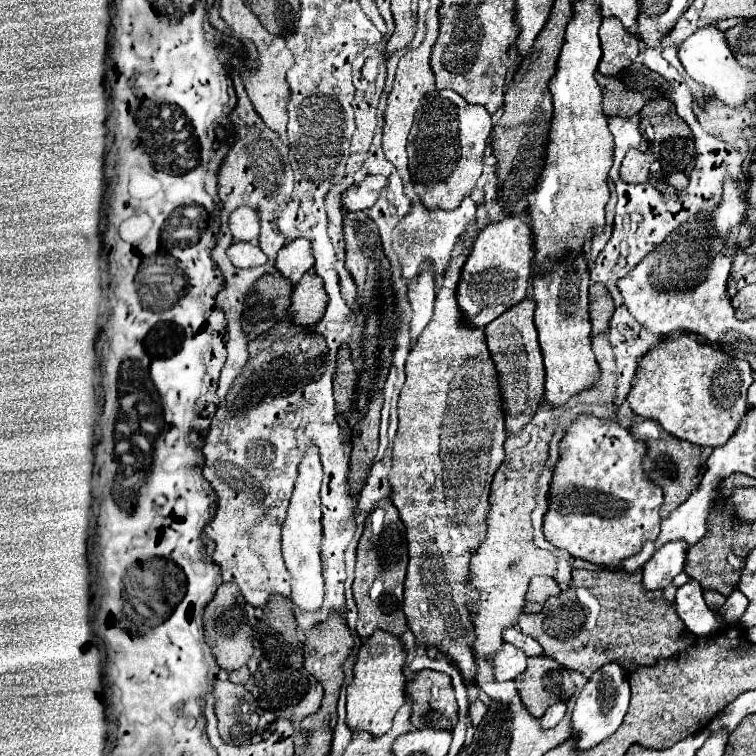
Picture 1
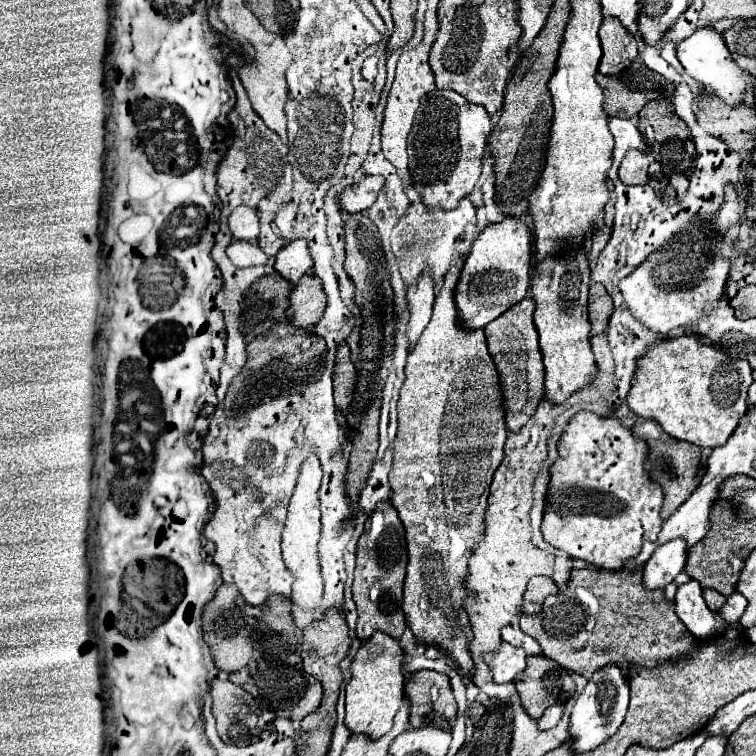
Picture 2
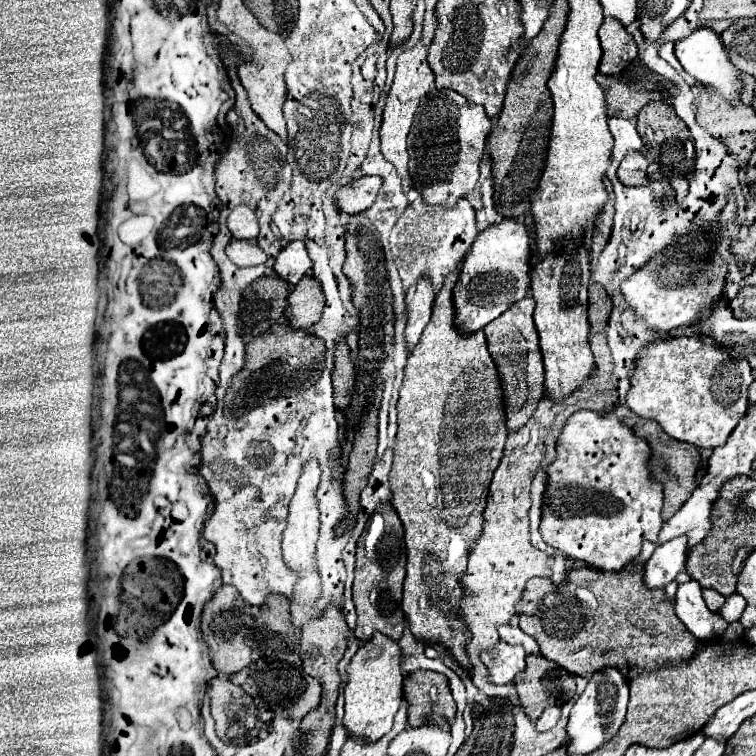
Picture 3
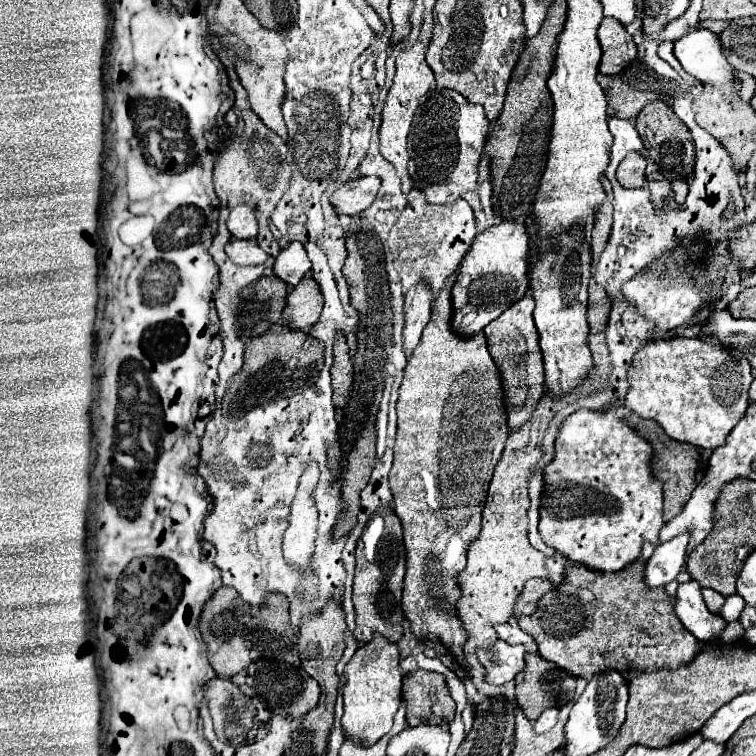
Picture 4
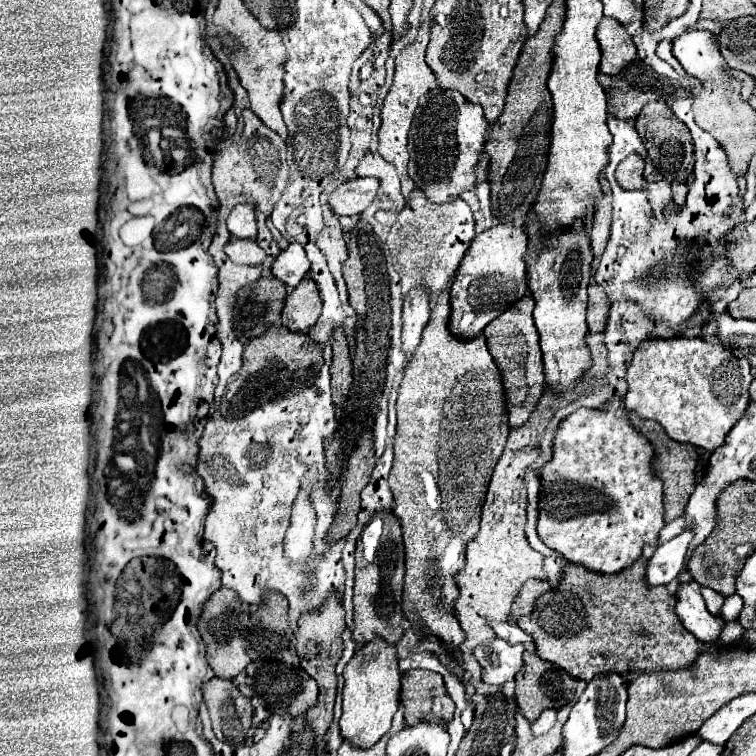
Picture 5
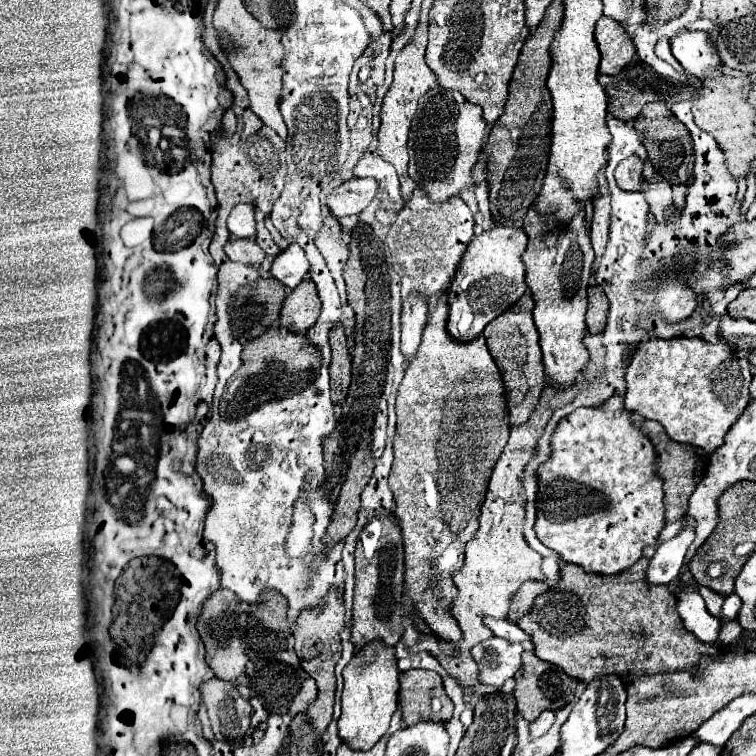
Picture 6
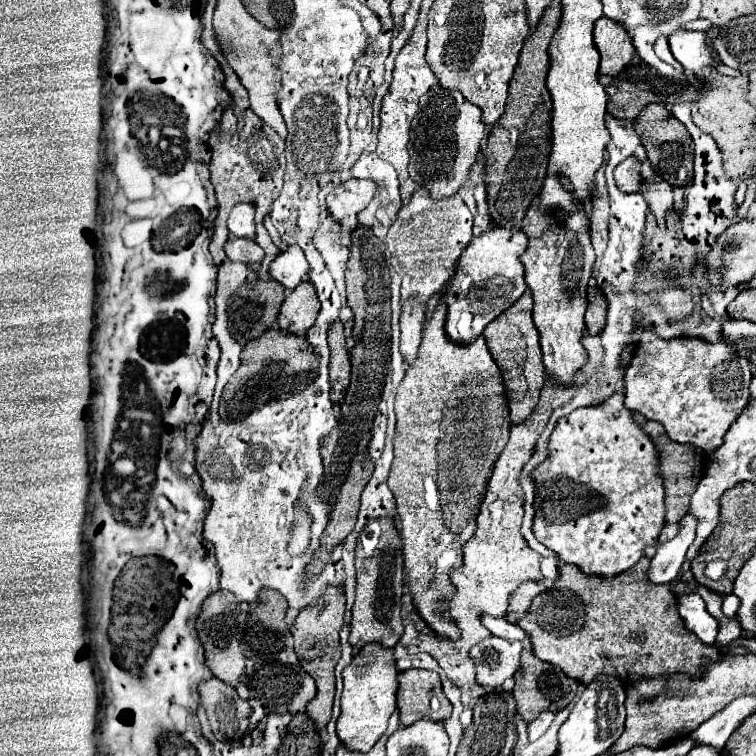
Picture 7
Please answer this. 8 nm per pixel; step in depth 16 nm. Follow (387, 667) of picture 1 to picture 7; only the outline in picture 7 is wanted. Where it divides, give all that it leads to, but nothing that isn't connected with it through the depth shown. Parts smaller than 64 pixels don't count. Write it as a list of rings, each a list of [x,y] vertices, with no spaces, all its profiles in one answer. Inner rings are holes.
[[[380,642],[366,644],[344,668],[342,678],[344,678],[344,692],[340,700],[342,714],[336,724],[338,738],[352,750],[368,752],[378,742],[378,738],[388,730],[388,720],[396,712],[398,668],[394,658],[394,648],[386,648]]]

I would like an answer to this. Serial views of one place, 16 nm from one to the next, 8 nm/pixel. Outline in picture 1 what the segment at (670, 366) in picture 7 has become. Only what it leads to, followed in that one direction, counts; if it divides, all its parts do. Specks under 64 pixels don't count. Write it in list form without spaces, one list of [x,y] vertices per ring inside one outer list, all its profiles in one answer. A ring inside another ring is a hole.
[[[680,336],[676,340],[660,340],[656,346],[652,346],[644,358],[638,362],[638,370],[632,382],[632,390],[628,392],[628,404],[634,410],[634,414],[642,418],[650,418],[662,424],[662,428],[682,440],[688,440],[698,446],[722,446],[728,442],[728,438],[736,432],[740,426],[740,420],[748,412],[746,404],[746,390],[754,382],[752,368],[748,362],[734,358],[696,336]]]

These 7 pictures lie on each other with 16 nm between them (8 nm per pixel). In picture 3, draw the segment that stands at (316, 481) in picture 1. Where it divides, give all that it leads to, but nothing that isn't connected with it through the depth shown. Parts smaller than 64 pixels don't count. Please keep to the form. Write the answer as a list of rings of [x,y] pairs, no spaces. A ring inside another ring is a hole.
[[[310,458],[302,474],[298,478],[298,486],[294,492],[294,498],[290,502],[290,512],[286,518],[286,530],[282,534],[282,554],[288,564],[288,568],[298,576],[298,582],[294,584],[294,600],[300,606],[310,608],[312,604],[318,604],[322,586],[320,586],[320,574],[318,574],[318,564],[316,564],[316,542],[318,542],[318,530],[320,530],[320,510],[318,510],[318,500],[316,500],[316,490],[320,484],[320,464],[316,458]]]

